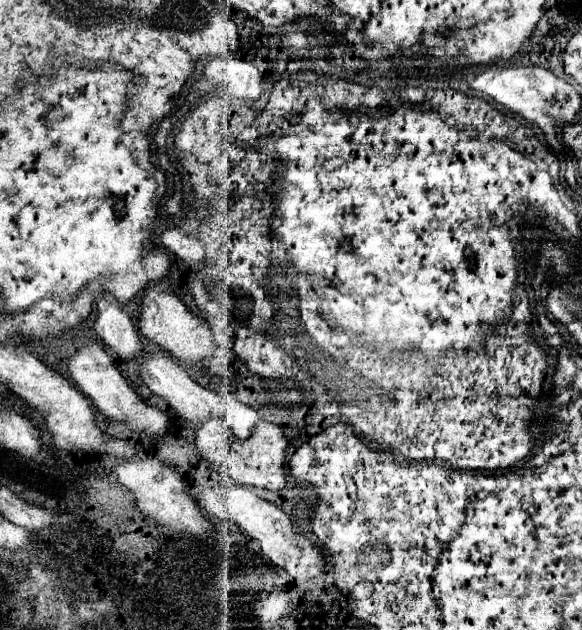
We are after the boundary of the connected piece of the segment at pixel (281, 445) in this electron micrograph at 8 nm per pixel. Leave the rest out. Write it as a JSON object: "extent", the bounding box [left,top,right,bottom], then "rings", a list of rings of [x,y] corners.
{"extent":[196,418,288,490],"rings":[[[212,418],[204,422],[200,430],[196,430],[196,448],[216,468],[216,472],[230,476],[236,484],[256,486],[266,490],[282,490],[288,486],[284,474],[288,440],[284,436],[284,430],[276,424],[260,420],[260,424],[252,430],[252,436],[248,440],[232,440],[222,420]]]}

